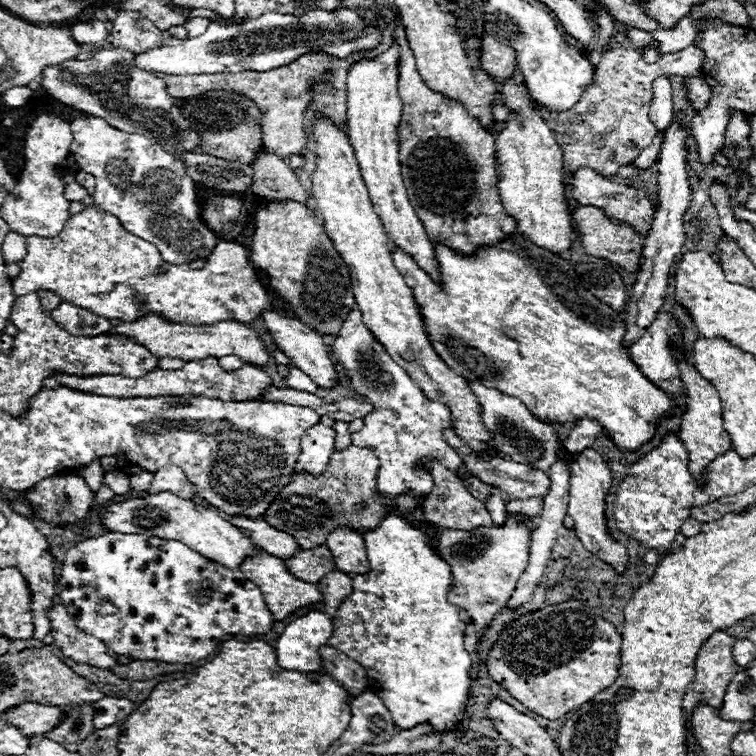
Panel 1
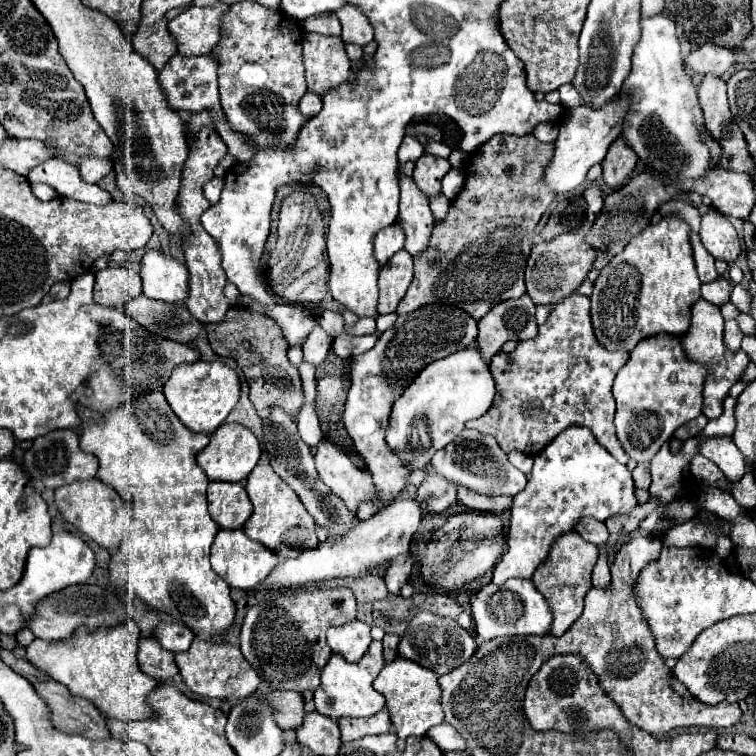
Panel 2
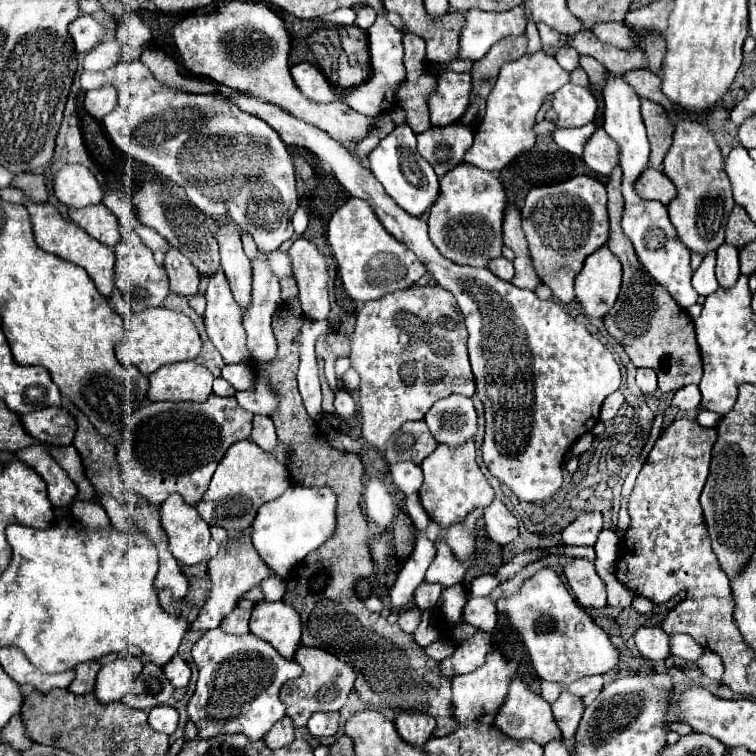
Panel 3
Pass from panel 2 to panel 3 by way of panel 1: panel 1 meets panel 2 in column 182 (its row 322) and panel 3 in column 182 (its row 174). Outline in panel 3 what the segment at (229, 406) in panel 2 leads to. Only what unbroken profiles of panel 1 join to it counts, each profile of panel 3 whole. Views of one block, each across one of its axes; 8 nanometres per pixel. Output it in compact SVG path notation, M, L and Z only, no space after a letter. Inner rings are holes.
M148 308L136 314L132 322L128 322L126 336L116 346L116 358L122 364L136 366L144 376L150 376L164 364L194 360L200 354L200 350L202 350L200 334L186 314L168 308Z

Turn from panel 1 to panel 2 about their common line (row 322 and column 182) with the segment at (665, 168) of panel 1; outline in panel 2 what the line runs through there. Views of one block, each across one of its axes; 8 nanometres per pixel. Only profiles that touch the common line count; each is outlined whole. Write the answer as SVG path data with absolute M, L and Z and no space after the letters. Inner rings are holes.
M160 624L154 630L154 638L162 644L162 648L170 652L184 652L190 648L190 642L194 640L194 632L180 624Z

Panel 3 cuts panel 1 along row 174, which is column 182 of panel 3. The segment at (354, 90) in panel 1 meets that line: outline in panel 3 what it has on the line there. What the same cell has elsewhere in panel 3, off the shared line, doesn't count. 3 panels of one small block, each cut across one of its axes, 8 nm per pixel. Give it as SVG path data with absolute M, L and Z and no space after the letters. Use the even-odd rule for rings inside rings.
M176 362L158 368L150 374L148 400L170 402L206 402L212 394L212 372L200 364Z

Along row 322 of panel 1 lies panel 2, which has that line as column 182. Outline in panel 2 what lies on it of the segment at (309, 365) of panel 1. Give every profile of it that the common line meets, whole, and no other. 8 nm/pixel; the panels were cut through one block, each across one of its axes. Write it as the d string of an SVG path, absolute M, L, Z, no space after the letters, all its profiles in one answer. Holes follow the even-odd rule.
M146 250L142 258L144 296L166 304L184 304L188 296L188 270L184 264L158 250Z

